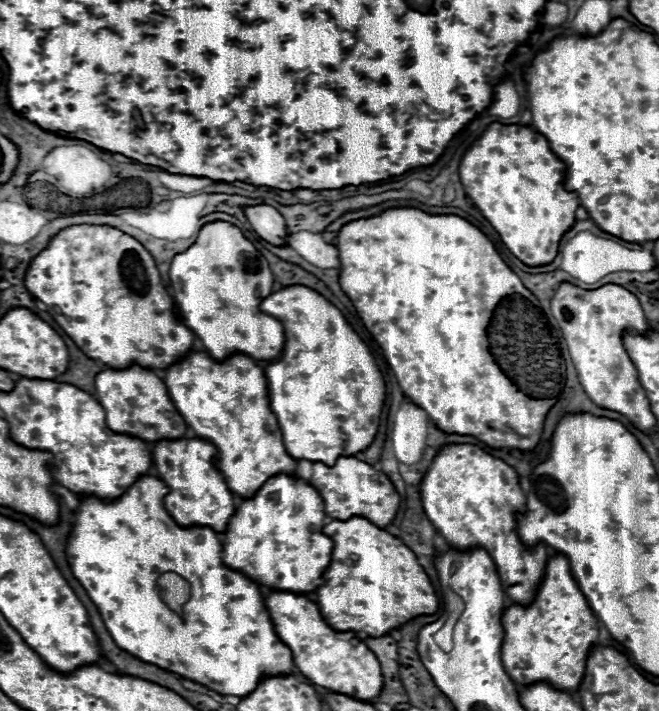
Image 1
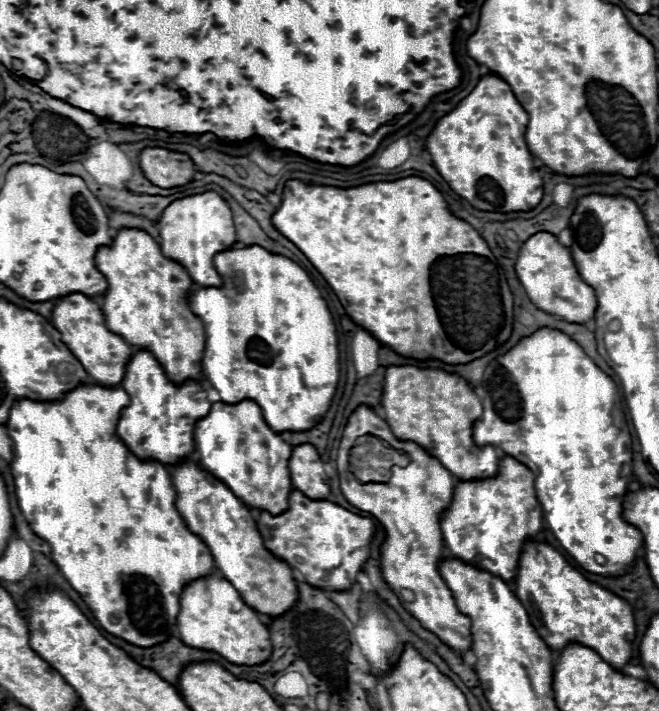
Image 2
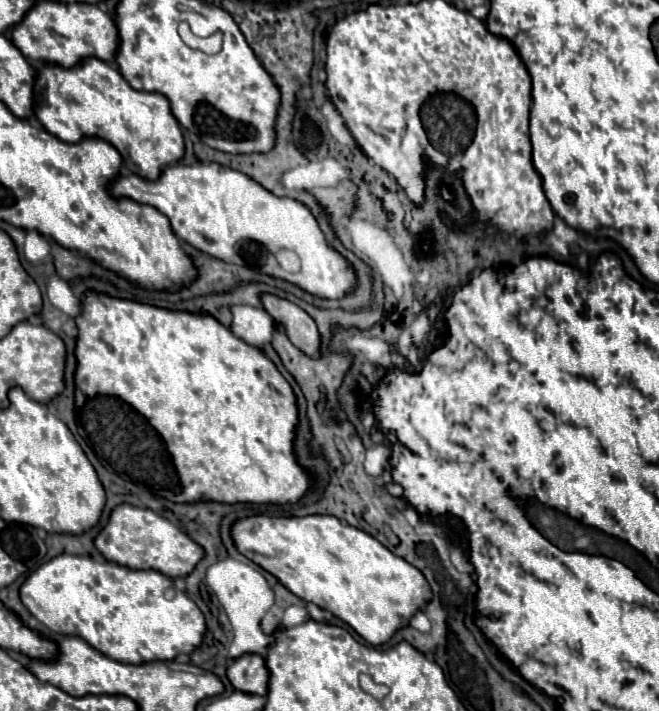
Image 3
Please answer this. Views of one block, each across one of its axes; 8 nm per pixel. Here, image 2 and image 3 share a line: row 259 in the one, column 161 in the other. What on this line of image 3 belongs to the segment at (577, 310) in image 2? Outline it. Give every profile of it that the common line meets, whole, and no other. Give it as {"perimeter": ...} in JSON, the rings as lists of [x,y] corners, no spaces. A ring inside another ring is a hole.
{"perimeter":[[[118,504],[110,512],[106,526],[94,538],[94,546],[110,562],[126,564],[128,568],[154,568],[170,578],[190,574],[204,556],[204,550],[170,520],[148,508],[138,508],[132,504]]]}

